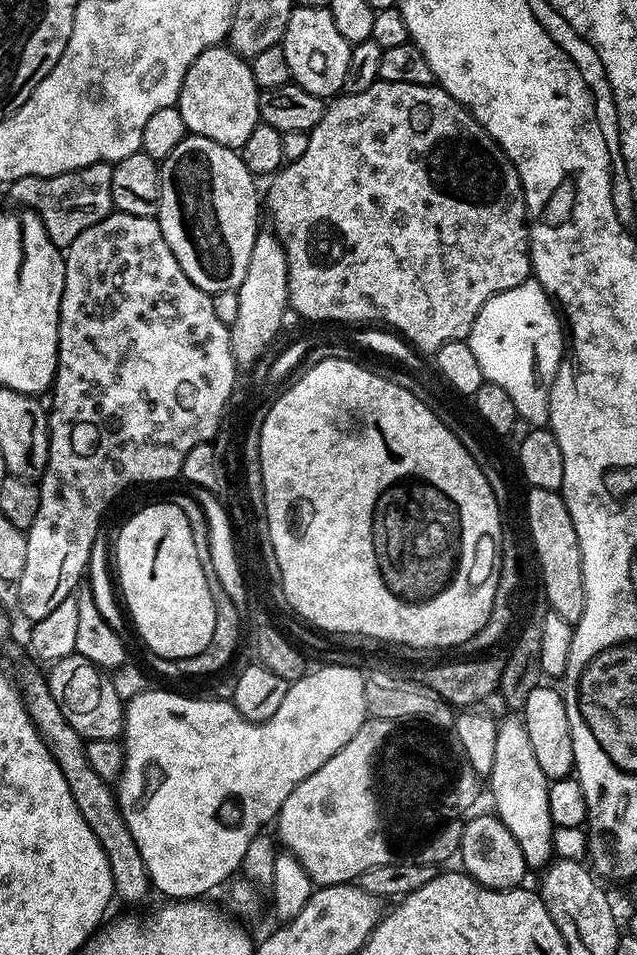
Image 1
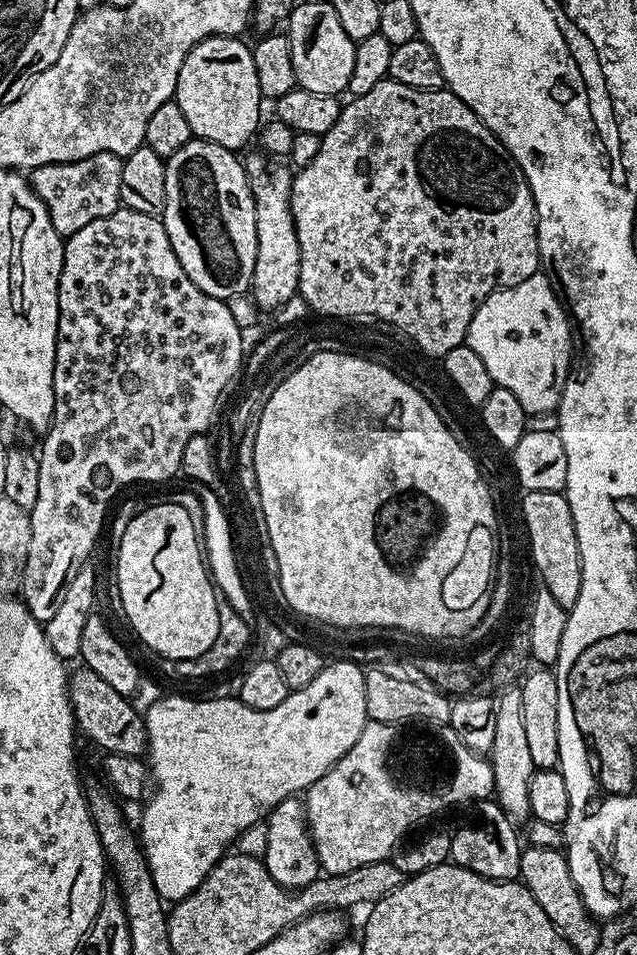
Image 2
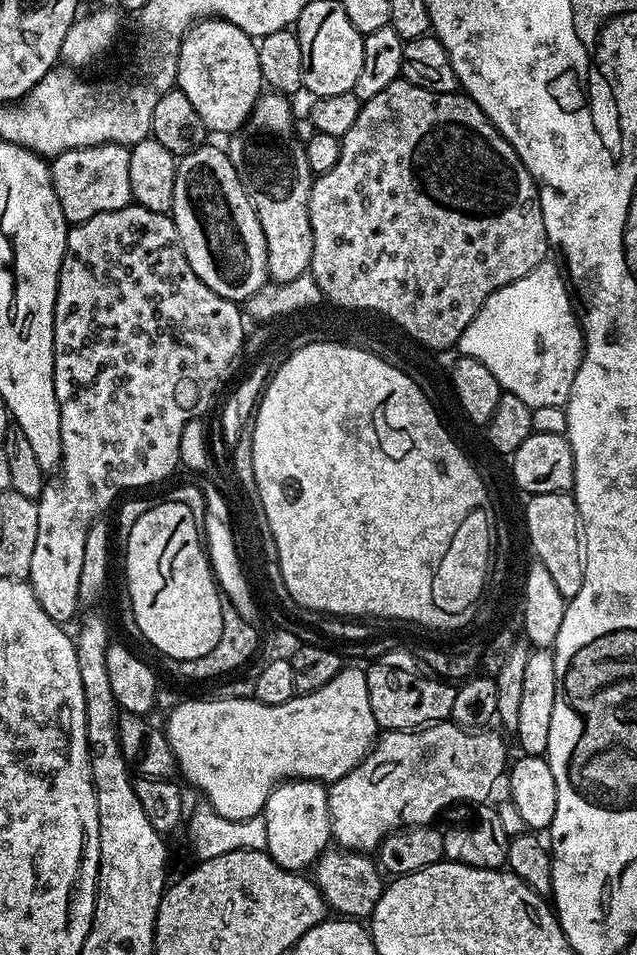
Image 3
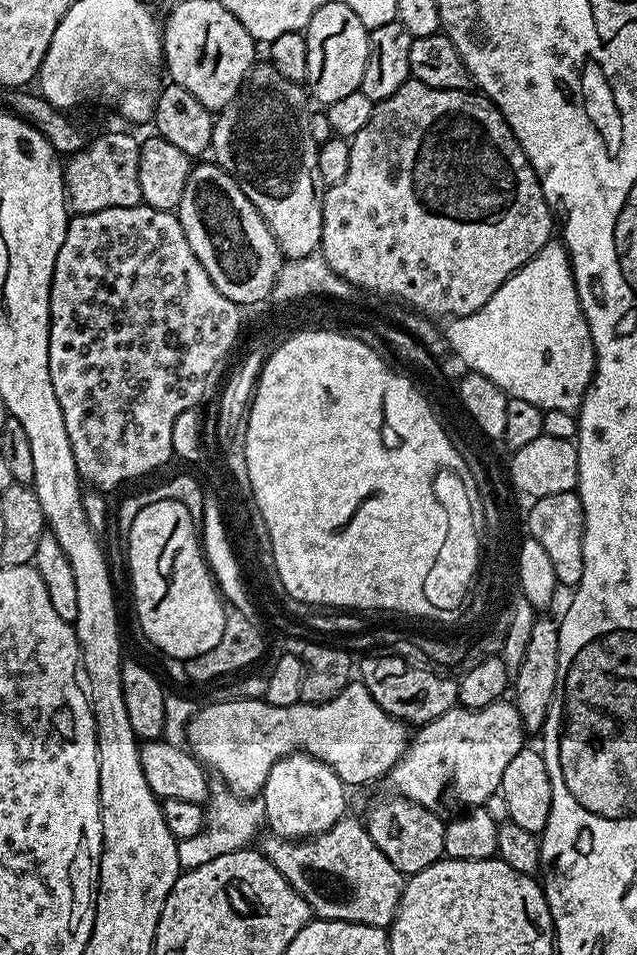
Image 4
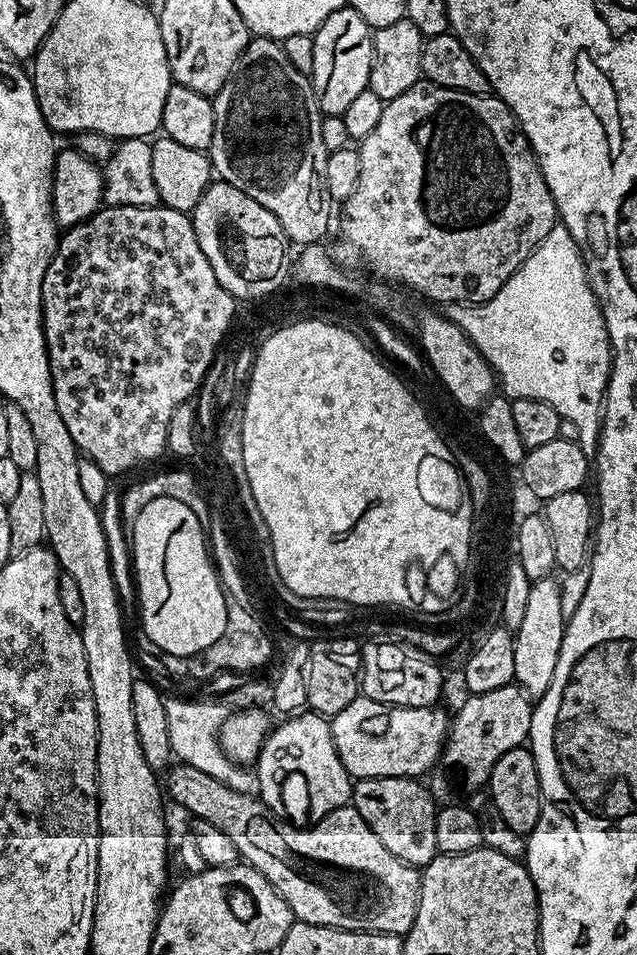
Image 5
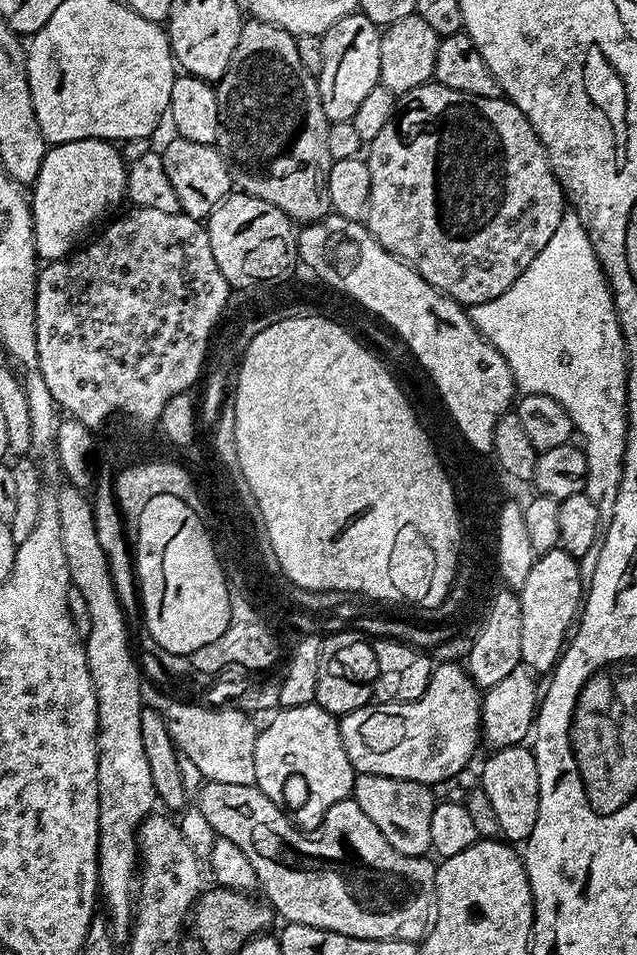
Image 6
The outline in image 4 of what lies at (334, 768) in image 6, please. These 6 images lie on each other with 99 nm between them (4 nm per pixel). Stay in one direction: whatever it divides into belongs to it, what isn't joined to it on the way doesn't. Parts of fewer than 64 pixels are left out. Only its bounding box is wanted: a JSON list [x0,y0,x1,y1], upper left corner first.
[262,754,348,840]

